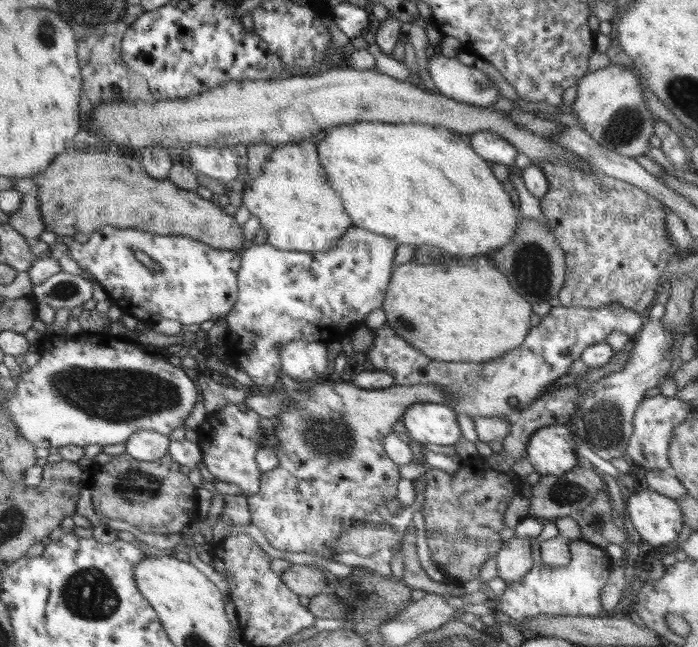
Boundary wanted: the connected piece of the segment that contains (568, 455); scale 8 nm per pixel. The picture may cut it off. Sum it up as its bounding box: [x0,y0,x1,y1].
[527,425,580,476]

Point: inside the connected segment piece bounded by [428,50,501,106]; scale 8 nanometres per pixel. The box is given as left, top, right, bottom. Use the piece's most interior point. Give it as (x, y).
(463, 83)

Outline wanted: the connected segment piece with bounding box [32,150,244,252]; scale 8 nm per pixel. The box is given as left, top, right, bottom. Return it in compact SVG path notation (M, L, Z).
M96 150L94 154L78 151L76 154L62 153L54 156L46 170L32 178L37 186L37 196L40 206L40 215L44 221L44 230L53 231L59 240L71 241L77 233L90 235L104 225L112 225L119 229L140 229L154 235L178 234L190 236L198 242L204 242L212 248L220 250L243 250L244 232L233 218L231 210L220 208L211 200L197 196L195 191L180 188L170 179L154 178L136 162L134 158L106 154Z

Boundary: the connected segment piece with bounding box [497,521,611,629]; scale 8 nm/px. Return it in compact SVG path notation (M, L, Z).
M554 521L545 524L542 533L531 539L531 550L533 551L532 568L530 568L524 577L520 577L518 581L506 582L504 593L500 597L497 597L498 602L500 602L498 610L504 616L508 616L510 622L516 625L518 629L526 626L528 620L532 620L536 616L597 616L604 613L600 594L611 571L609 556L600 547L596 547L582 540L574 540L569 545L570 557L568 561L550 561L542 555L542 545L545 541L556 538L558 534L559 530Z

